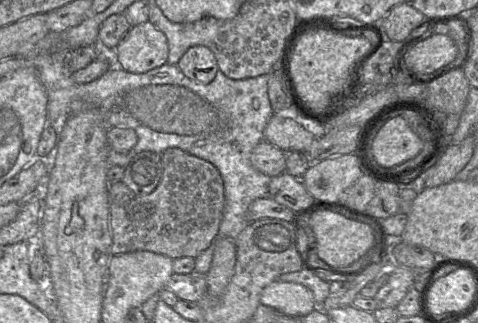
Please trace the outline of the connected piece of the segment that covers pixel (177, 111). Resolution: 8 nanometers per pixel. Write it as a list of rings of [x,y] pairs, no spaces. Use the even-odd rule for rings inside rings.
[[[61,50],[52,54],[43,54],[36,57],[33,61],[30,62],[39,73],[42,84],[44,85],[47,96],[48,96],[48,104],[47,104],[47,114],[48,114],[48,123],[53,123],[58,117],[61,115],[69,115],[70,113],[79,113],[86,108],[96,108],[99,112],[102,113],[103,118],[108,125],[108,127],[121,127],[121,128],[130,128],[135,131],[138,140],[136,145],[130,149],[128,152],[117,152],[114,149],[110,148],[108,153],[108,160],[115,165],[110,166],[125,166],[140,152],[142,151],[151,151],[155,153],[162,154],[165,150],[169,148],[178,148],[181,149],[191,155],[194,155],[198,158],[206,160],[213,164],[220,172],[223,183],[224,183],[224,193],[225,193],[225,206],[223,211],[223,218],[219,226],[218,238],[232,238],[236,239],[236,237],[244,230],[244,228],[248,225],[247,221],[247,210],[249,205],[257,198],[267,197],[268,196],[268,186],[270,177],[260,172],[258,169],[254,167],[251,162],[251,154],[253,149],[264,140],[264,129],[270,119],[272,118],[274,112],[272,110],[269,97],[268,97],[268,75],[261,75],[254,78],[248,78],[244,80],[233,80],[226,77],[220,70],[218,70],[216,77],[209,84],[201,84],[197,83],[188,77],[186,77],[183,72],[176,66],[171,64],[164,64],[160,67],[154,68],[146,73],[131,73],[123,70],[118,67],[118,65],[113,65],[105,74],[103,74],[98,79],[86,83],[80,84],[73,80],[72,74],[70,74],[64,66],[64,57],[66,52],[69,50]]]

